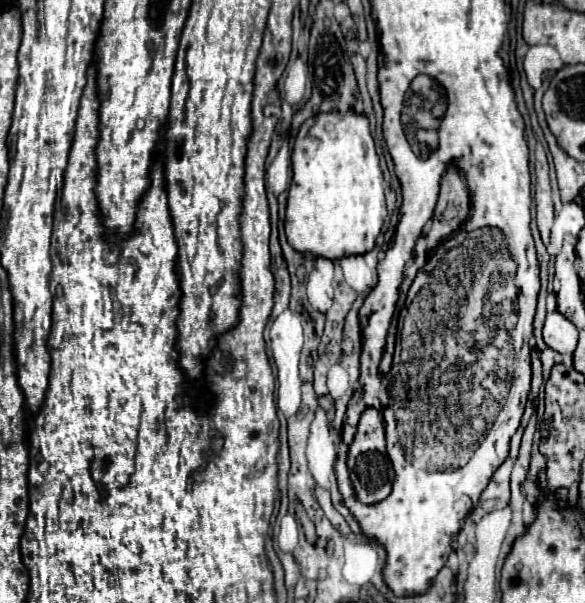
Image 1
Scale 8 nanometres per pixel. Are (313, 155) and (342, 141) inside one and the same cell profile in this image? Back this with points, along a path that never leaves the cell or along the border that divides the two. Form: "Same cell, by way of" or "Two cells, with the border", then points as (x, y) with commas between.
Same cell, by way of (329, 150)

